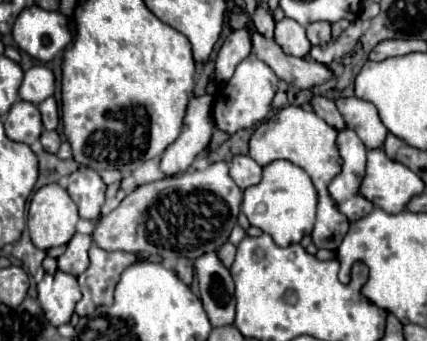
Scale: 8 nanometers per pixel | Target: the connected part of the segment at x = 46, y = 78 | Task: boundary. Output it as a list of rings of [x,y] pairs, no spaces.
[[[37,64],[24,72],[20,85],[20,99],[38,105],[46,97],[54,95],[54,89],[56,89],[54,73],[45,64]]]

